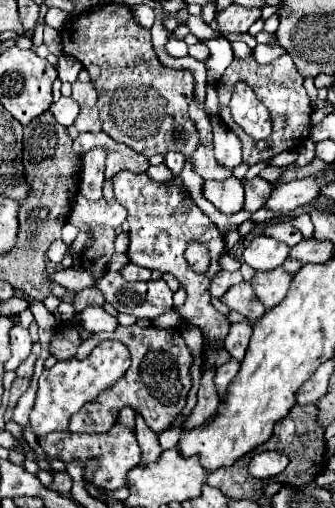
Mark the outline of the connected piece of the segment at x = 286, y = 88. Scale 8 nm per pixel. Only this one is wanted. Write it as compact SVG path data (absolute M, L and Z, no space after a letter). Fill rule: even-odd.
M286 53L278 59L274 59L272 63L268 65L260 65L254 61L254 57L246 57L246 59L234 59L230 63L230 67L224 71L224 75L220 77L218 85L216 85L216 91L218 91L218 97L220 97L220 119L240 137L242 141L242 149L244 149L244 163L248 163L250 167L256 165L258 161L268 161L272 159L274 155L278 153L284 153L284 151L292 151L296 147L300 147L308 135L310 135L310 129L308 129L308 123L310 123L310 115L312 115L312 103L310 103L310 97L302 85L302 75L294 69L294 63L292 63L292 57ZM238 81L246 81L250 83L250 87L256 91L256 97L270 109L270 115L272 115L272 125L274 125L274 131L272 135L266 139L266 141L254 141L250 135L246 135L240 125L234 123L234 119L230 117L230 109L228 109L228 103L230 103L230 97L232 97L232 91L234 91L234 85Z

